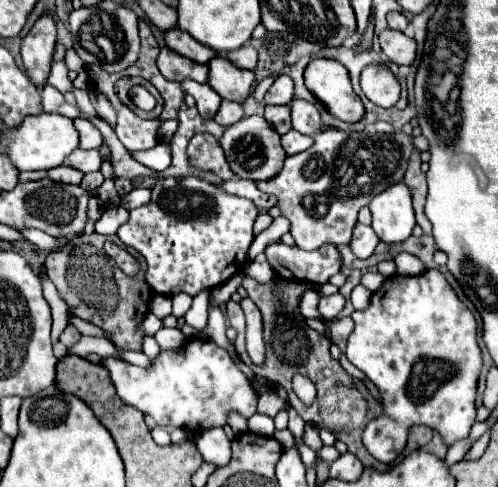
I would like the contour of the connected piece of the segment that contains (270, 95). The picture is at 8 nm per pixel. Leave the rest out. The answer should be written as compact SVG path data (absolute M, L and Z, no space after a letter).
M280 74L264 96L266 104L288 104L292 98L294 98L294 82L286 74Z

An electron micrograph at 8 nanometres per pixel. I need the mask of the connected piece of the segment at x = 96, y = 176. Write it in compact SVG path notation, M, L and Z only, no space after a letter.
M90 172L90 174L84 174L84 178L82 178L82 182L80 182L80 188L92 192L94 188L102 186L102 182L104 182L104 176L102 176L100 172Z

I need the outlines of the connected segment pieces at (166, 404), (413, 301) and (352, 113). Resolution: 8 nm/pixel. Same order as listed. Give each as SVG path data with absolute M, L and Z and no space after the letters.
M188 340L182 350L162 350L148 368L134 366L122 358L102 358L118 396L156 420L158 426L174 426L188 432L224 426L232 412L250 418L256 412L258 392L252 380L232 362L226 350L212 340Z
M426 270L420 276L392 276L372 294L372 302L366 310L354 312L356 324L348 338L346 356L360 368L382 392L384 416L372 420L362 434L366 450L380 462L392 462L406 446L408 428L412 424L424 424L438 430L444 444L452 446L458 440L468 438L472 424L476 422L476 384L482 372L482 352L478 346L478 324L474 314L460 302L454 288L448 284L440 270Z
M312 60L304 72L306 88L328 108L332 116L344 122L356 122L364 116L364 106L352 90L346 68L336 60Z

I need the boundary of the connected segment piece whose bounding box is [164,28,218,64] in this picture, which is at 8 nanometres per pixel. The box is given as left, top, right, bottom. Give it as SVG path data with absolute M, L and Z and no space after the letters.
M172 28L172 30L166 30L164 32L164 40L166 40L166 46L174 52L178 52L180 56L186 56L198 64L206 64L210 58L218 56L216 50L196 42L194 38L190 38L186 32L178 30L178 28Z

